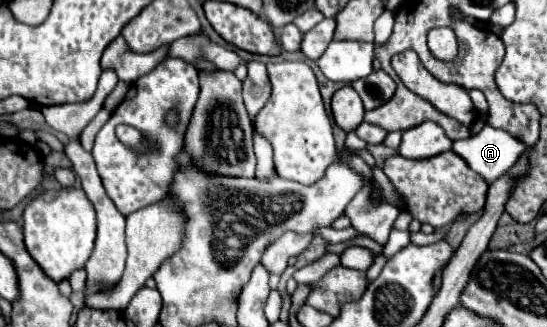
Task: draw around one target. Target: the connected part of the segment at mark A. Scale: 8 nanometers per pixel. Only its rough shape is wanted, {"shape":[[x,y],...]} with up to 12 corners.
{"shape":[[490,125],[454,143],[486,183],[504,175],[524,149]]}

